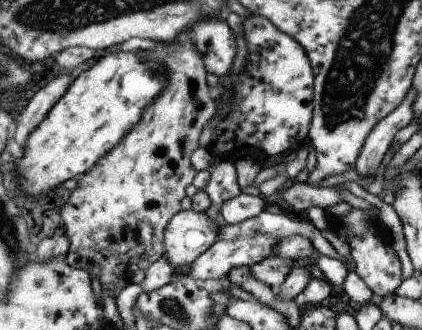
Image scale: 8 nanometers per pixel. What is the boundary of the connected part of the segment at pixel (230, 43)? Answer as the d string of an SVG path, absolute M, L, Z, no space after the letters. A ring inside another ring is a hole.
M224 17L203 19L193 31L208 73L219 77L232 74L238 41Z

